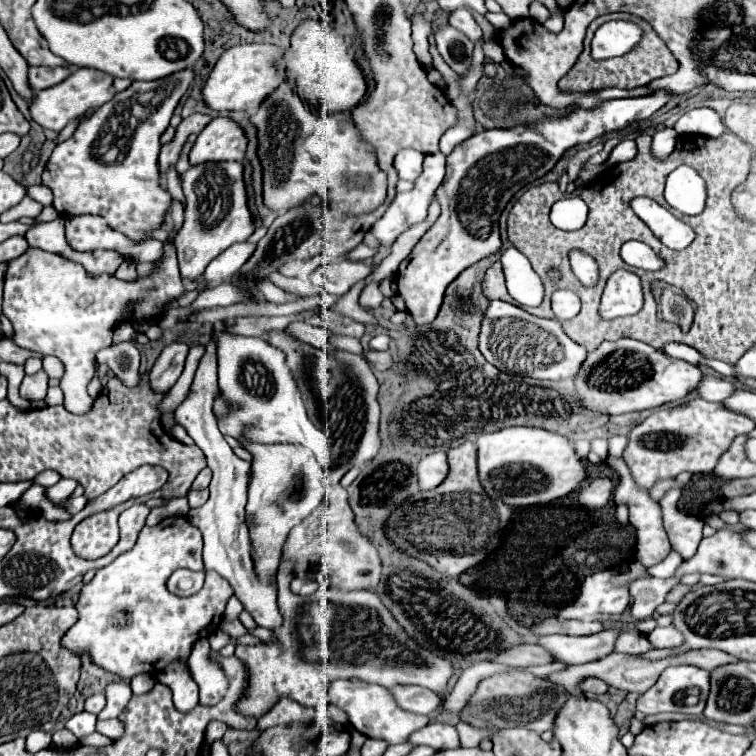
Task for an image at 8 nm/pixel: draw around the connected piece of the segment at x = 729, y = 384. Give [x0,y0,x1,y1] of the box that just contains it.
[698,376,736,402]

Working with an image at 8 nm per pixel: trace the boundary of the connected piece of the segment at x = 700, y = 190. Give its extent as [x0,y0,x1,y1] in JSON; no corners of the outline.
[665,166,706,216]

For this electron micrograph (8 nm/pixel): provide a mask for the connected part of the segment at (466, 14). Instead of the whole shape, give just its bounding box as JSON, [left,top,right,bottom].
[448,8,482,42]

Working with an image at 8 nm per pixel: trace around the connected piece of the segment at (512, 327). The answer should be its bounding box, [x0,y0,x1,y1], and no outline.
[480,300,588,380]

